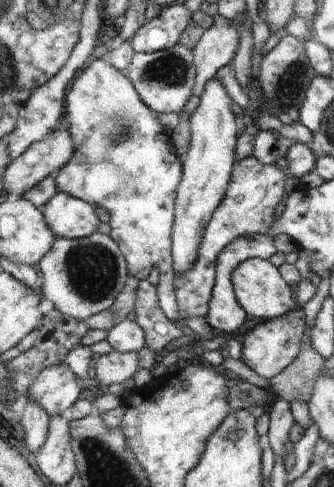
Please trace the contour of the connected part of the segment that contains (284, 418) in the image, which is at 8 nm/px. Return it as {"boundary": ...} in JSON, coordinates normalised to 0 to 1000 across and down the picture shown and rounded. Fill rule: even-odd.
{"boundary":[[[820,815],[799,834],[796,850],[802,850],[808,869],[799,895],[787,897],[787,908],[808,918],[826,938],[847,943],[850,910],[865,906],[868,877],[883,873],[865,844],[865,828]]]}

